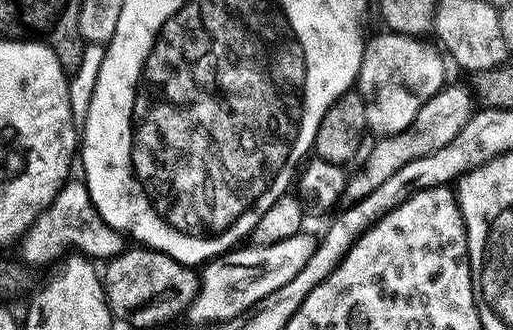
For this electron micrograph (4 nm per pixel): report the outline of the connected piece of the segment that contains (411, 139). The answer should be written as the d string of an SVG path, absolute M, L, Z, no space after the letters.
M444 85L443 89L437 92L437 96L430 98L421 108L421 112L413 116L413 124L409 124L409 128L380 137L376 141L379 143L368 152L363 167L356 174L352 173L348 177L343 202L350 204L361 201L365 196L369 196L369 192L374 192L380 184L385 184L385 180L389 180L393 172L405 168L405 164L413 160L421 160L423 156L429 156L439 148L445 148L461 132L461 128L465 128L472 113L470 92L463 86Z

